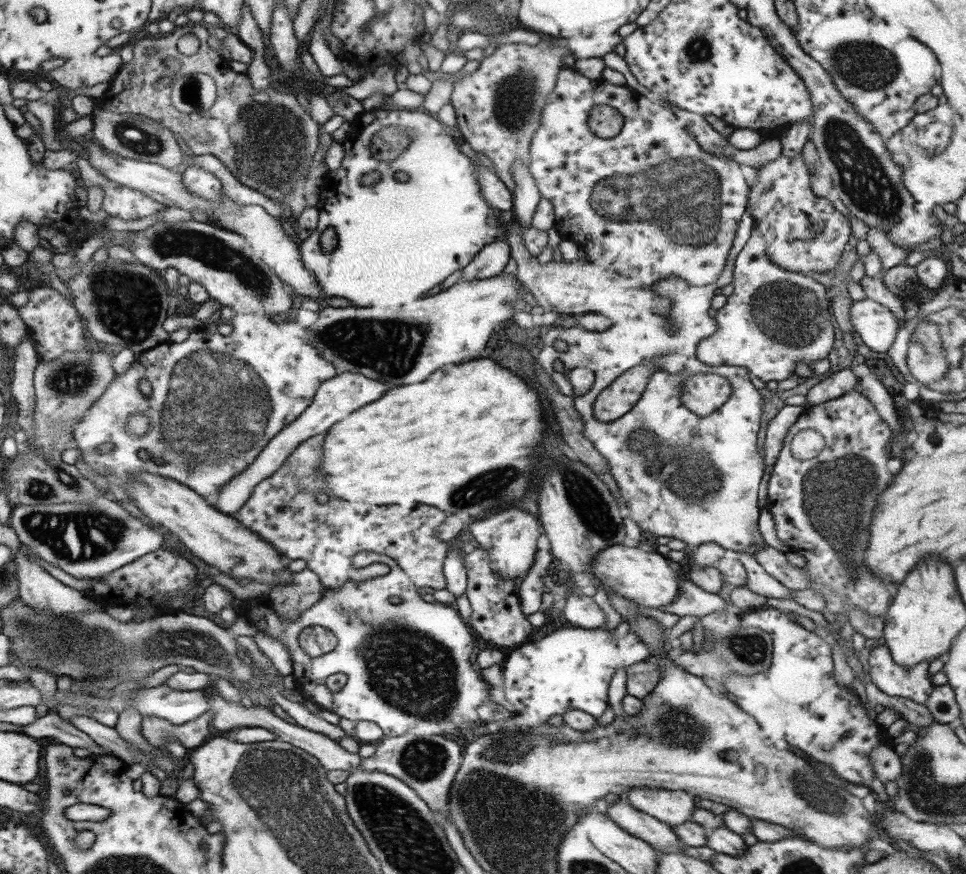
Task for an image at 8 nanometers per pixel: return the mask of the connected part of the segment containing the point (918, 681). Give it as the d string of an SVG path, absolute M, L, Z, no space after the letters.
M881 641L873 644L867 664L870 682L887 696L908 698L915 703L925 704L934 687L927 662L903 669L893 663L888 648L881 645Z

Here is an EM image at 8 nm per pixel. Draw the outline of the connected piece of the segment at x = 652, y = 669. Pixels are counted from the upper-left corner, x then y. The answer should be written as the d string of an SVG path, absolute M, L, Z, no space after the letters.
M647 658L629 666L626 672L626 694L634 698L643 699L659 681L657 659Z

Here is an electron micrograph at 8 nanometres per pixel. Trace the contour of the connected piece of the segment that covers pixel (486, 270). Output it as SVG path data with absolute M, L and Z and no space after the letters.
M497 240L487 246L483 246L473 259L462 268L458 280L468 281L491 278L501 273L510 258L510 250L505 241Z

